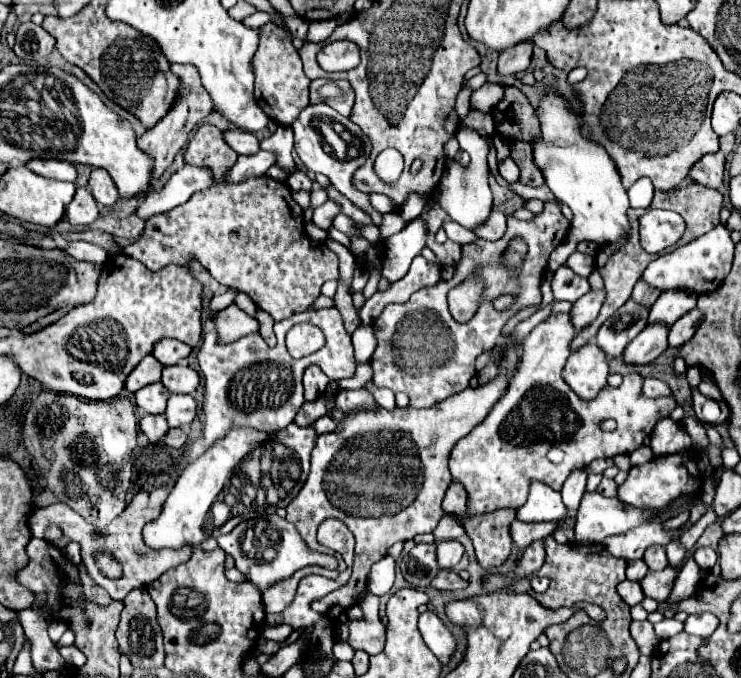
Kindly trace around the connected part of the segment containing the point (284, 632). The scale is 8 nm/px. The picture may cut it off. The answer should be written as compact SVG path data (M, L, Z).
M289 625L265 627L265 629L263 629L263 637L265 637L265 639L271 639L271 641L275 641L275 643L285 641L285 639L287 639L291 633L293 633L293 627L289 627Z

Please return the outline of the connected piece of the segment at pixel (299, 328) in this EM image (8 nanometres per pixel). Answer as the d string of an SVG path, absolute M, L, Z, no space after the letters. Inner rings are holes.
M297 323L287 333L287 349L289 355L295 359L311 355L319 351L323 345L325 345L323 331L311 323Z

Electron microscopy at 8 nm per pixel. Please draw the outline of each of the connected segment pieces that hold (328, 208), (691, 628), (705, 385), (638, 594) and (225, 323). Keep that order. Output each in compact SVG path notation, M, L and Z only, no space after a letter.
M327 199L321 207L317 207L315 211L313 211L313 223L317 225L317 227L321 227L321 229L329 229L331 227L331 223L333 223L333 219L335 219L335 215L339 215L341 211L339 211L339 205L333 201L333 199Z
M697 613L689 615L685 621L685 633L689 635L699 635L699 637L709 637L719 625L719 619L713 613Z
M701 381L699 391L701 391L701 395L705 395L705 397L709 397L709 399L715 399L715 401L721 401L721 399L723 399L723 397L721 397L721 391L717 389L717 385L715 385L713 381Z
M625 579L623 583L619 583L619 585L617 585L617 591L619 591L619 595L623 597L623 601L625 601L629 607L641 603L643 597L645 597L641 585L639 585L637 581L629 581L629 579Z
M229 305L225 311L221 311L213 323L221 341L235 341L235 337L257 333L259 329L259 323L247 313L241 313L241 309L237 309L235 305Z

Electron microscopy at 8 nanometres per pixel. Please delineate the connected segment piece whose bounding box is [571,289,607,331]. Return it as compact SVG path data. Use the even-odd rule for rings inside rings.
M601 289L601 291L589 291L587 295L583 295L579 301L573 303L573 311L571 311L571 321L573 321L573 327L579 331L583 329L585 325L593 323L595 317L599 315L599 309L605 301L607 293Z

